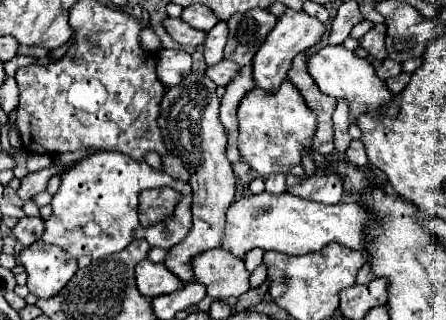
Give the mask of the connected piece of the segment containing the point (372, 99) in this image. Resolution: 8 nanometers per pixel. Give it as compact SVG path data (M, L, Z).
M345 46L321 48L319 52L315 52L307 60L307 66L309 66L309 74L313 76L315 84L323 90L323 94L333 96L333 98L347 98L349 100L353 120L359 118L359 114L373 112L373 110L381 110L381 112L387 112L387 114L397 112L395 108L385 108L385 110L381 108L381 106L385 106L393 100L393 94L387 90L385 82L377 78L375 68L365 58L359 58L357 54L353 54Z

